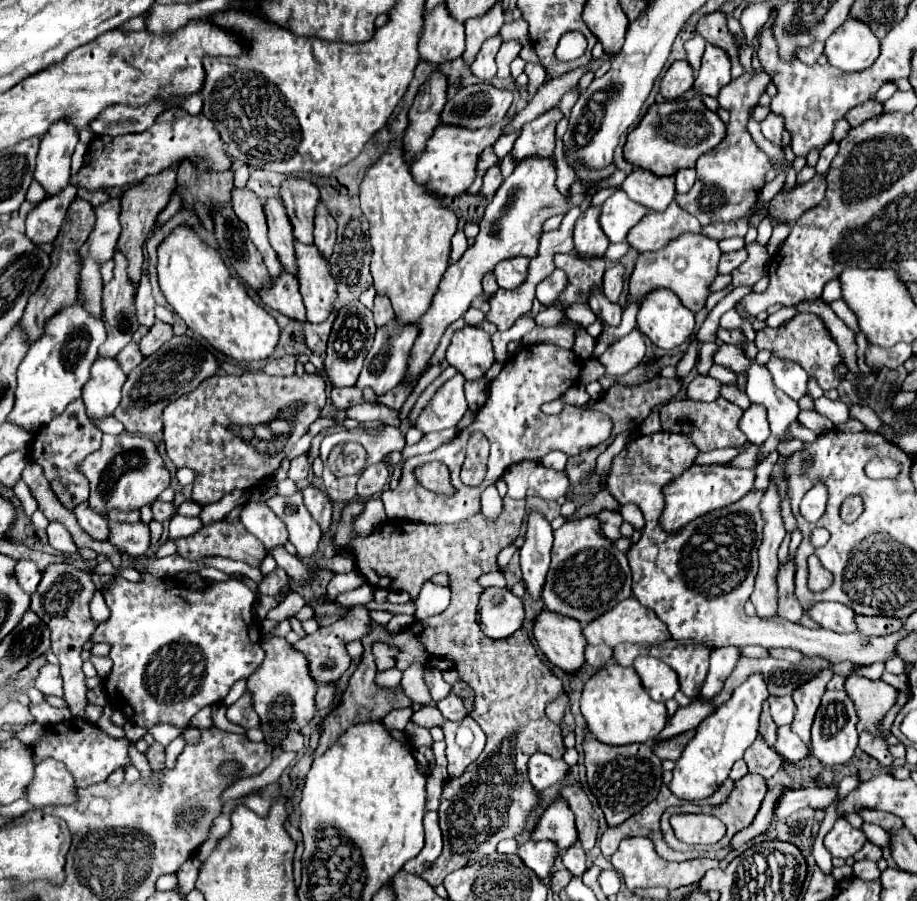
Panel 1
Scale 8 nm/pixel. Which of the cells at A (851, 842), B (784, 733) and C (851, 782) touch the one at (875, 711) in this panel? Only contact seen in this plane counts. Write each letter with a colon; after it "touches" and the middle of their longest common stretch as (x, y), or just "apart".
A: apart
B: apart
C: apart

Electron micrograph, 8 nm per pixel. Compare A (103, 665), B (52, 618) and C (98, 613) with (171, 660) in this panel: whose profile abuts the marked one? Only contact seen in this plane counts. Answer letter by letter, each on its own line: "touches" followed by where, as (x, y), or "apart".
A: touches (111, 667)
B: touches (93, 632)
C: touches (107, 607)

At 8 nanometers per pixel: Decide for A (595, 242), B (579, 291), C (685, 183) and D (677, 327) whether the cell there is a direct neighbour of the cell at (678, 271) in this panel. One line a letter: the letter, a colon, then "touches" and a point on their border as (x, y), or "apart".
A: apart
B: apart
C: apart
D: touches (674, 292)

